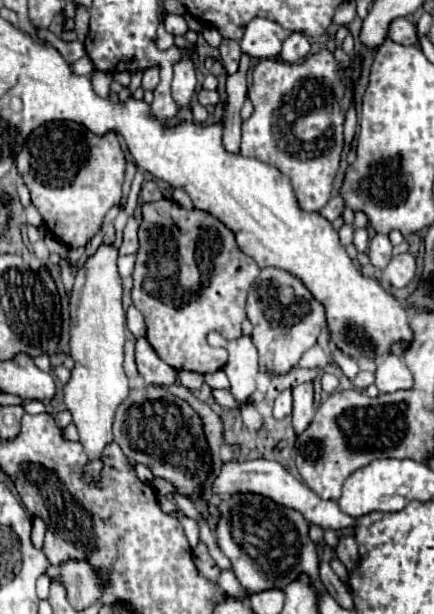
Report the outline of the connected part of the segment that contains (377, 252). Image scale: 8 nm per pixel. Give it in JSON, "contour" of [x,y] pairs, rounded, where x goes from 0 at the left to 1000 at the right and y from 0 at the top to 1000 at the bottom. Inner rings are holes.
{"contour":[[[864,383],[850,396],[850,422],[869,438],[887,438],[901,422],[906,399],[892,383]]]}

